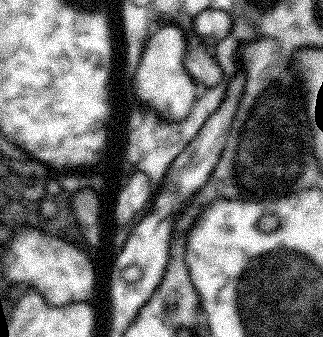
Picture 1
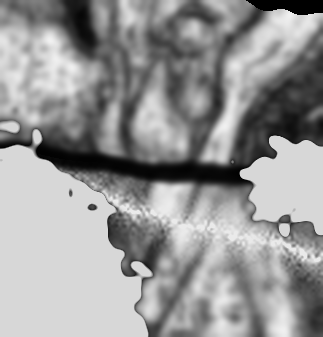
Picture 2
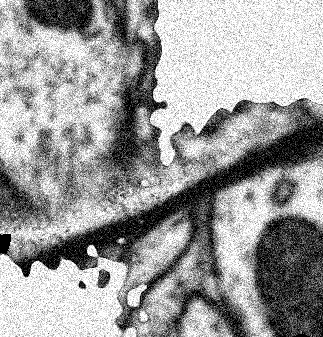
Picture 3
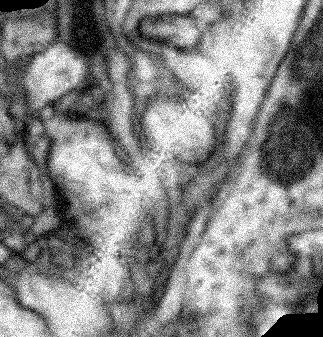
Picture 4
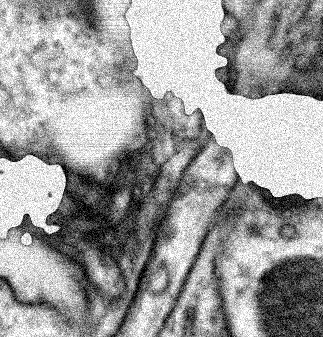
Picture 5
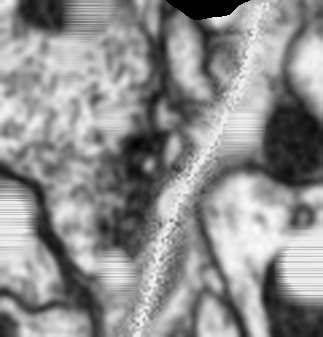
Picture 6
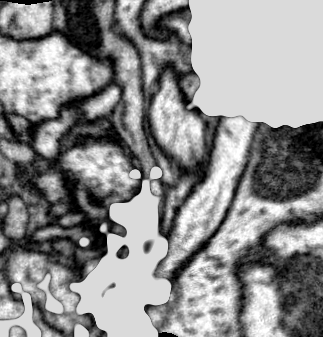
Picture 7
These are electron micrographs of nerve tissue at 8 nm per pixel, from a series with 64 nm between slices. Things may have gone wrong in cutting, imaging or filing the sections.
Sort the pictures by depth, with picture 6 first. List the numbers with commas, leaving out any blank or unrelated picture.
6, 3, 1, 5, 2, 7, 4

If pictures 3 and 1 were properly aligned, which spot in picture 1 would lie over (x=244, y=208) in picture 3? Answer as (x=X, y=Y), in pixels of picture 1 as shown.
(x=221, y=241)

